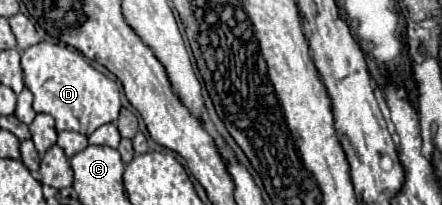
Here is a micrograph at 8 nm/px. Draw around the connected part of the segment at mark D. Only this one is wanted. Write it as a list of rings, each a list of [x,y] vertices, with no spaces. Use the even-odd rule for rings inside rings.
[[[39,42],[39,44],[23,50],[23,54],[21,54],[21,68],[23,68],[25,86],[31,90],[33,98],[35,98],[33,100],[33,110],[35,112],[51,114],[55,118],[57,132],[71,130],[71,132],[81,132],[81,134],[89,136],[99,126],[117,120],[119,110],[121,110],[121,100],[119,100],[119,88],[117,88],[117,84],[111,78],[107,78],[105,74],[97,72],[79,52],[71,52],[69,48],[59,46],[59,44]]]

